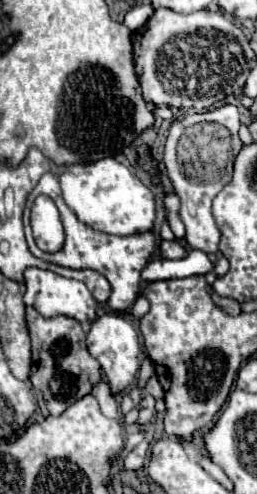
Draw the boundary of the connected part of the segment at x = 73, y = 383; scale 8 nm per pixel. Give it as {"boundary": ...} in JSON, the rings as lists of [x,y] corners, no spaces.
{"boundary":[[[27,308],[27,328],[31,334],[33,344],[33,366],[31,366],[31,384],[35,390],[43,392],[47,402],[47,410],[53,416],[65,412],[71,404],[79,398],[91,394],[93,386],[101,382],[101,366],[99,362],[87,352],[85,332],[81,324],[69,316],[55,316],[45,318],[35,308]]]}

